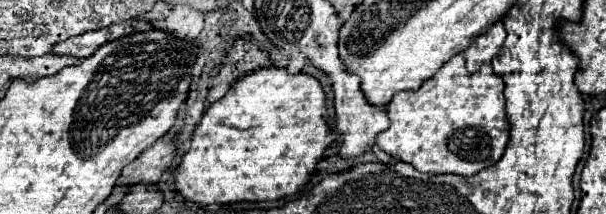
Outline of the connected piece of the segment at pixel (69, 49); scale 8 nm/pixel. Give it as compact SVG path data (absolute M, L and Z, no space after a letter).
M129 21L127 23L117 23L117 25L111 25L111 27L105 27L105 29L81 33L77 37L71 37L69 41L61 41L61 43L57 43L53 47L53 53L85 59L85 57L93 55L95 49L101 47L103 43L119 39L119 37L129 35L129 33L135 33L135 29L133 29L133 25Z

